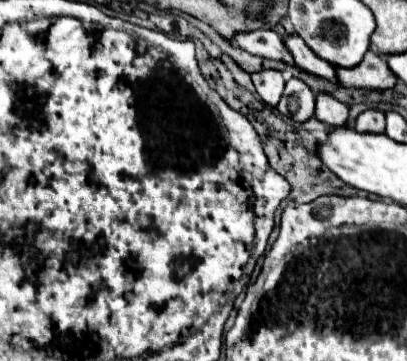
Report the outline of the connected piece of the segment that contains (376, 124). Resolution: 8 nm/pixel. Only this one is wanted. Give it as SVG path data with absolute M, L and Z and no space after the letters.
M365 110L357 116L355 128L361 132L383 132L385 130L385 114L381 110Z

